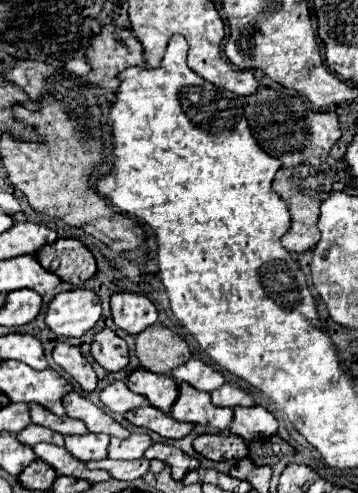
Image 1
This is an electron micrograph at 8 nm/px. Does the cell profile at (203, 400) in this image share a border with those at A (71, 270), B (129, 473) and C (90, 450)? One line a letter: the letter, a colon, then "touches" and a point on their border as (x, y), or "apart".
A: apart
B: apart
C: apart

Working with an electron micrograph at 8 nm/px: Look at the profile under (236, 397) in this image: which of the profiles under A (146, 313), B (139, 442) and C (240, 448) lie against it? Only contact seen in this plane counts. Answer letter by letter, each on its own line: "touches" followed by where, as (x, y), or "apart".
A: apart
B: apart
C: apart

